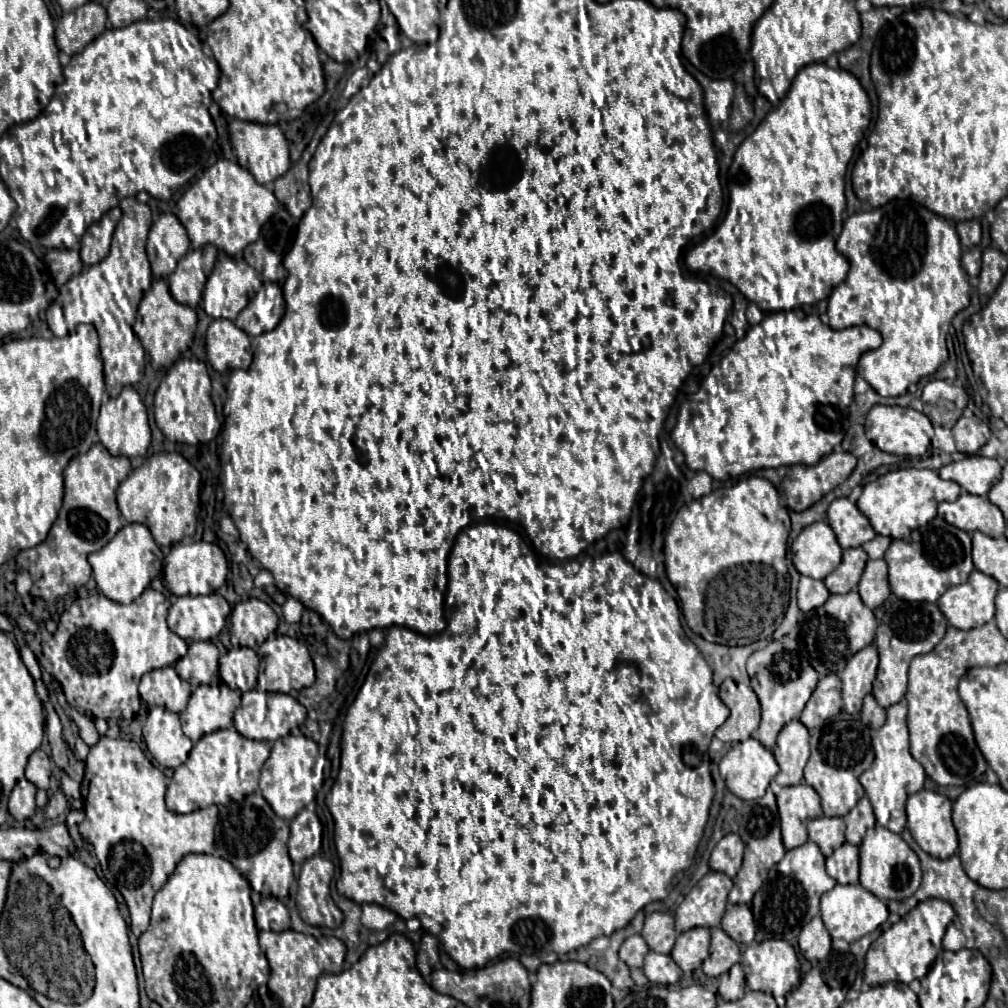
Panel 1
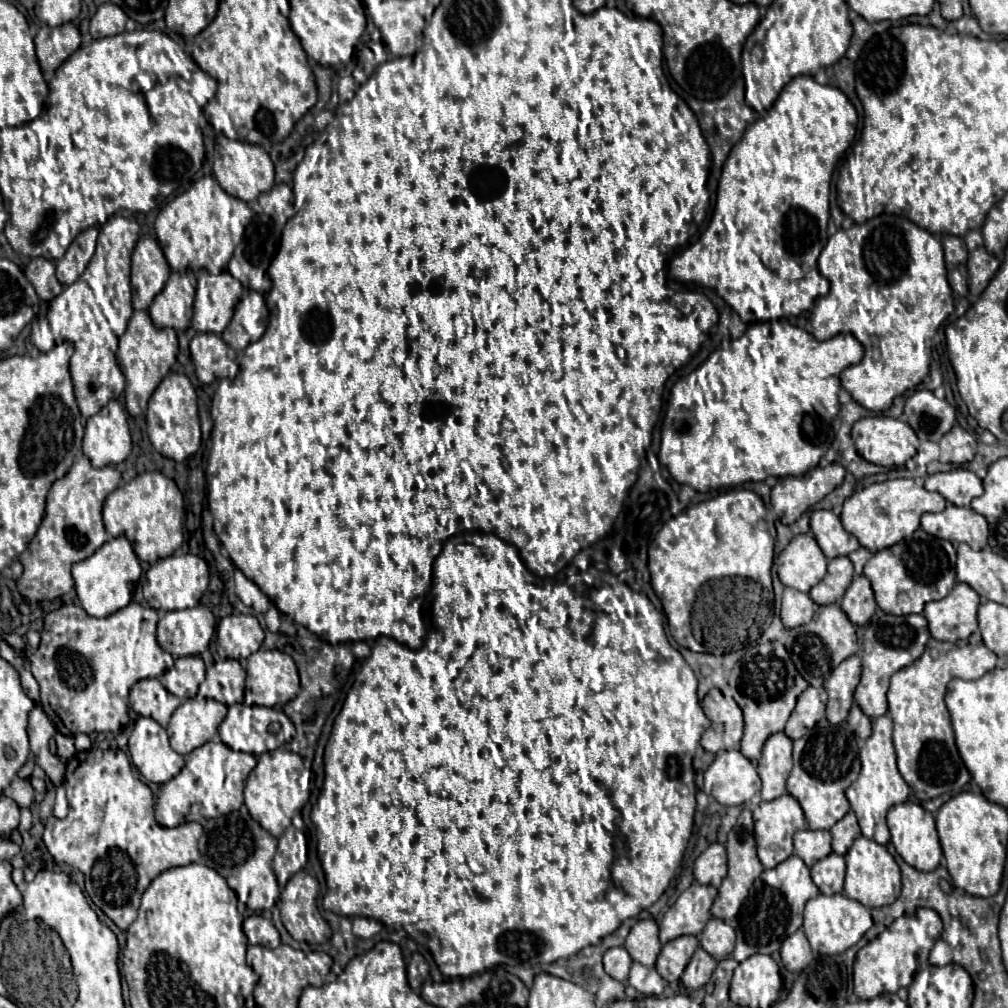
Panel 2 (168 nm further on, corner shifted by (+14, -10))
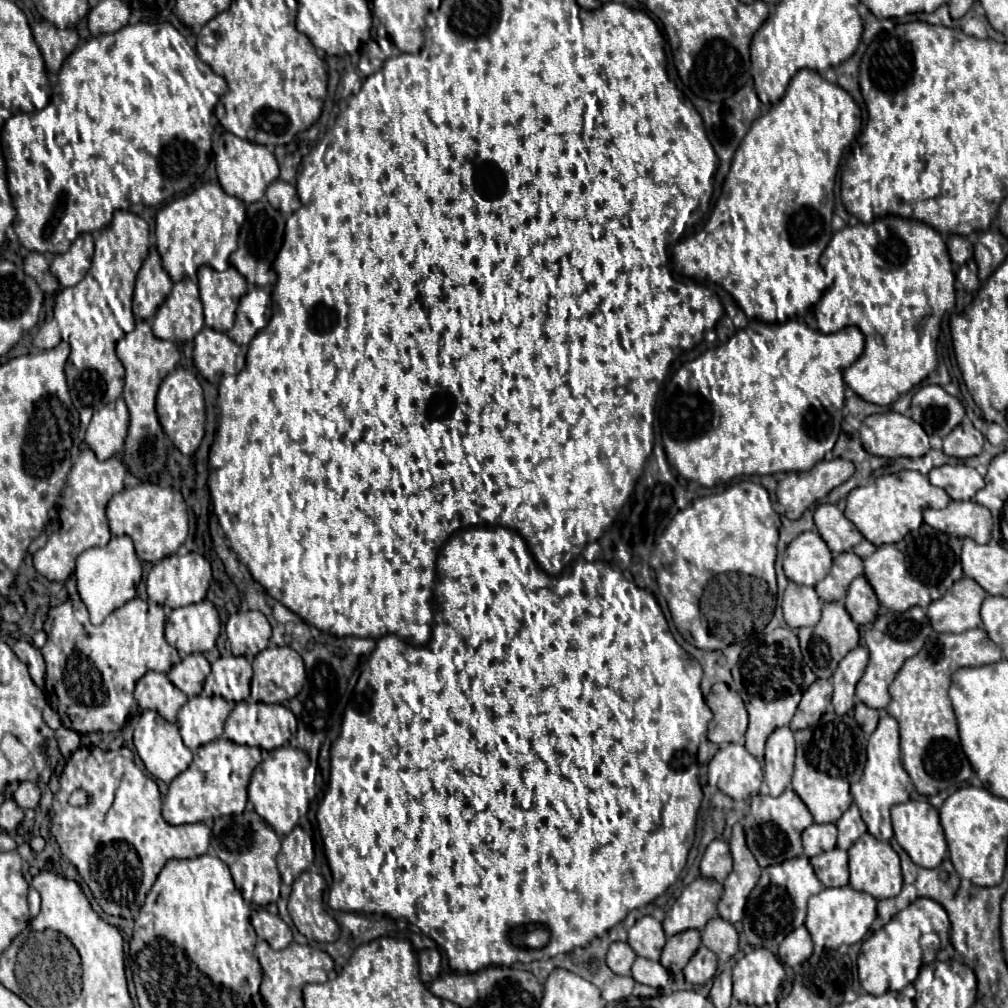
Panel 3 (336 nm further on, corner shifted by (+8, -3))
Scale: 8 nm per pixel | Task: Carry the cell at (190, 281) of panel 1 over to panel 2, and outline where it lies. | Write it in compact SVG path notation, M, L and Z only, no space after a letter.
M172 272L166 286L162 292L154 298L152 306L148 308L152 322L158 328L174 328L174 330L186 330L192 320L192 302L194 302L194 290L196 290L196 280L188 272Z

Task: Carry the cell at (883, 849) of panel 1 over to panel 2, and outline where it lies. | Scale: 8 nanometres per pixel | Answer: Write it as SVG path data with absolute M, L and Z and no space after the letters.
M858 836L844 858L846 862L844 894L848 898L858 900L866 908L880 908L880 906L892 904L900 896L900 890L902 890L900 868L892 858L892 854L886 850L886 846L866 836Z

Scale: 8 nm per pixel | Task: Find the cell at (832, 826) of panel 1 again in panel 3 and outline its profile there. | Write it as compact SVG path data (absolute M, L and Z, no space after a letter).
M810 825L802 833L802 843L804 843L804 853L808 857L814 857L816 853L824 853L828 849L836 847L836 825Z

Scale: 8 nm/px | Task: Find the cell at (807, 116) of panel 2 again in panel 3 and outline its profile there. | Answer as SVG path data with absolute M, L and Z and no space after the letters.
M800 69L800 73L796 73L786 89L786 95L784 99L772 109L768 111L766 115L758 117L750 131L746 133L746 137L742 139L740 147L736 149L734 153L734 159L732 159L732 167L730 167L730 173L722 185L722 193L716 201L716 207L712 209L712 215L710 219L706 221L704 229L695 234L687 236L681 239L672 250L673 263L676 266L676 270L683 276L697 281L708 280L712 283L720 283L734 299L736 303L740 305L740 309L746 313L748 319L756 319L756 321L764 321L764 323L780 324L794 318L803 318L806 311L816 305L822 297L822 293L826 291L827 287L830 287L832 280L830 280L822 266L819 263L820 255L822 251L826 249L830 237L832 237L832 229L830 229L830 221L832 221L832 209L834 209L834 185L835 179L838 174L838 169L841 165L840 161L843 158L842 153L844 149L849 147L851 143L856 139L858 133L861 130L861 111L854 103L854 99L850 97L848 91L844 91L842 87L838 85L832 85L828 83L826 79L822 79L816 71L810 71L810 69Z

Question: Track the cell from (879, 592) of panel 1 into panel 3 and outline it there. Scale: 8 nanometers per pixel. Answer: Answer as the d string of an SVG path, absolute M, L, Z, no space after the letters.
M864 577L854 579L850 583L848 595L846 595L846 611L850 613L852 621L856 625L872 623L876 619L878 607L880 607L880 603L878 603L876 593L870 587L870 583Z

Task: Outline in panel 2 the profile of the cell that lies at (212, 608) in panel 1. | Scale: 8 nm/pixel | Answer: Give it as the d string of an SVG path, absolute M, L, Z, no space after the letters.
M206 606L166 612L158 622L158 644L178 656L202 654L216 628L216 618Z

